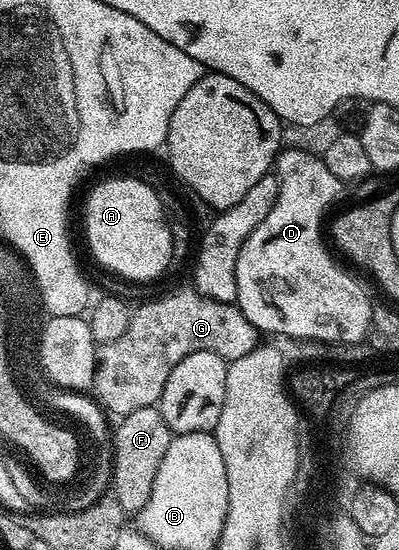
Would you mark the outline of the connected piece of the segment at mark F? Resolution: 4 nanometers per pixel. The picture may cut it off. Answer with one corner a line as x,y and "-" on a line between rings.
154,405
125,415
118,424
113,429
113,494
124,514
135,515
149,499
157,467
161,467
161,459
169,451
173,434

